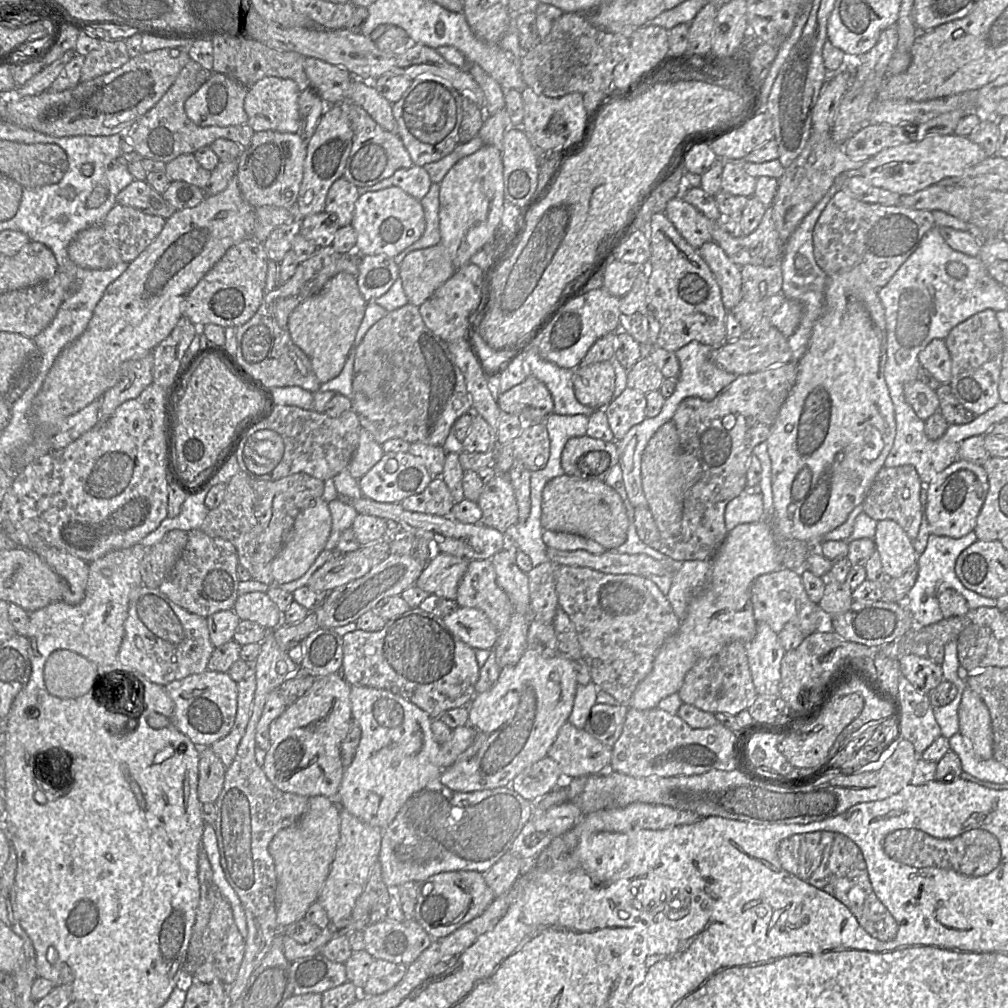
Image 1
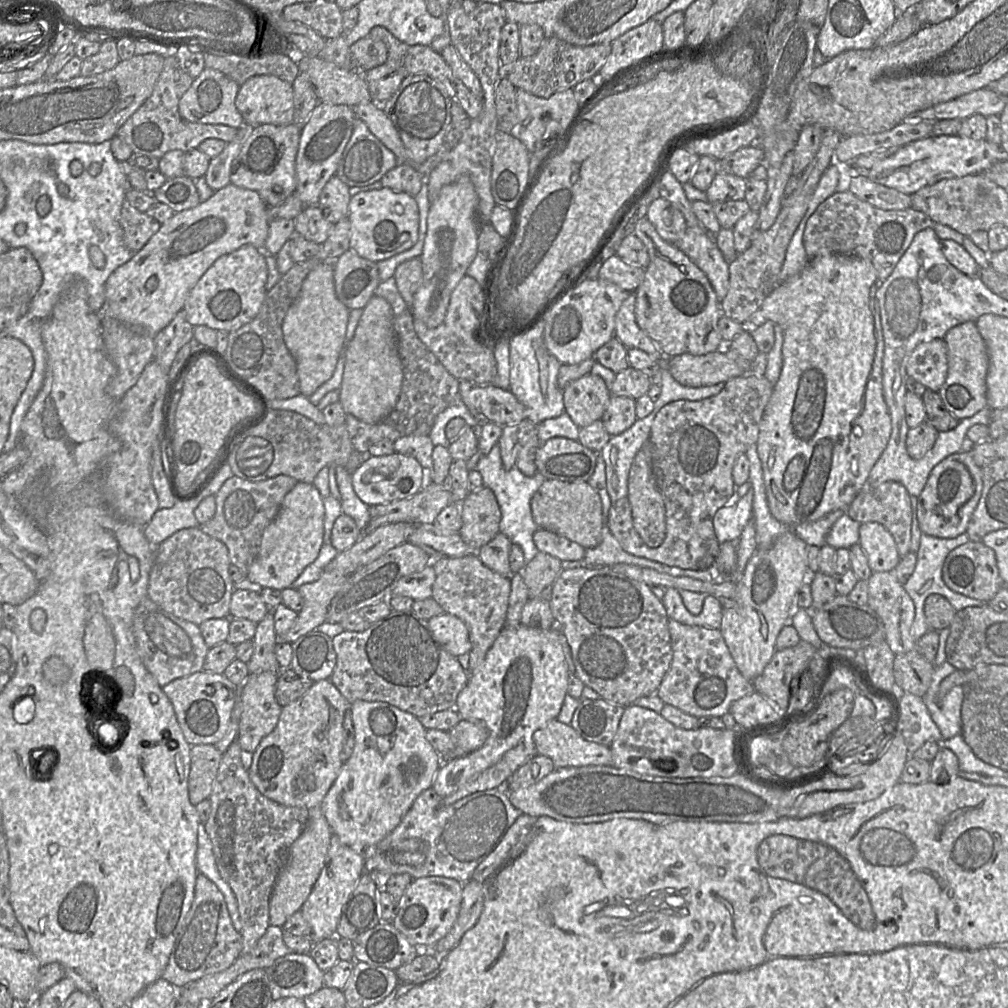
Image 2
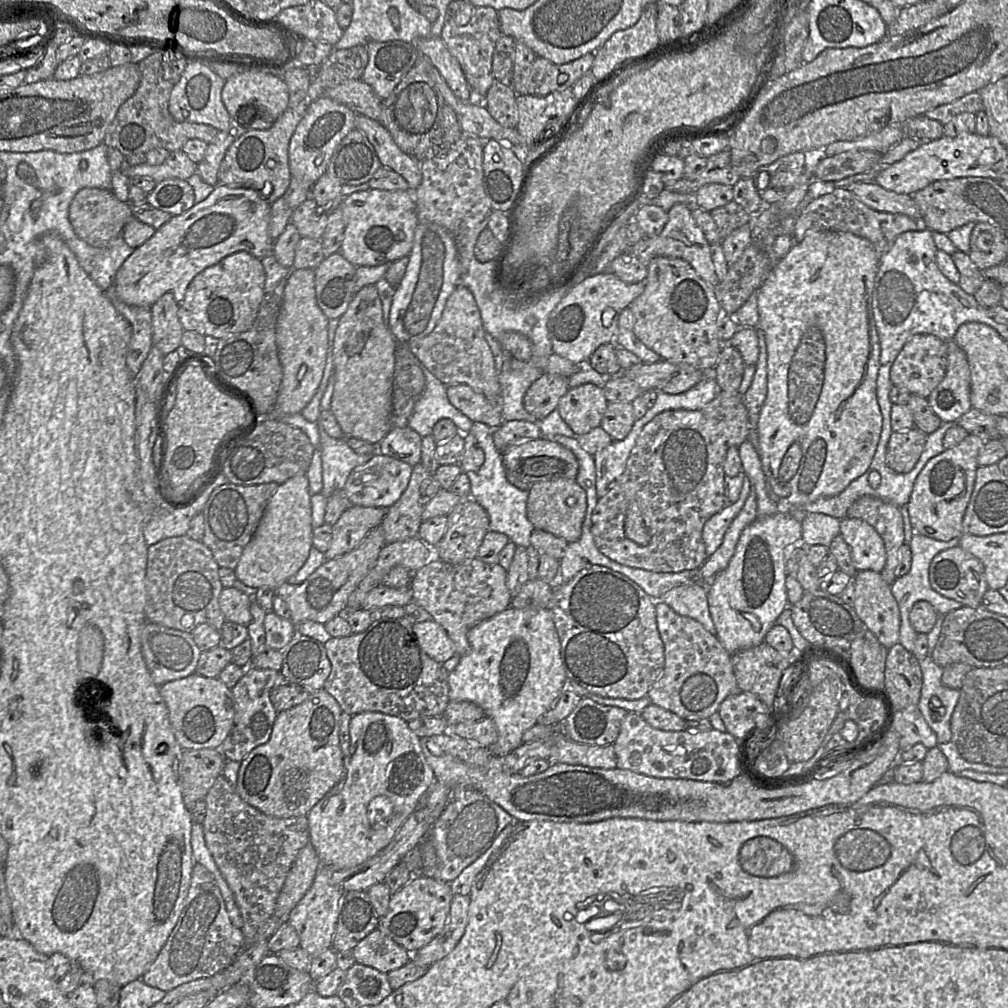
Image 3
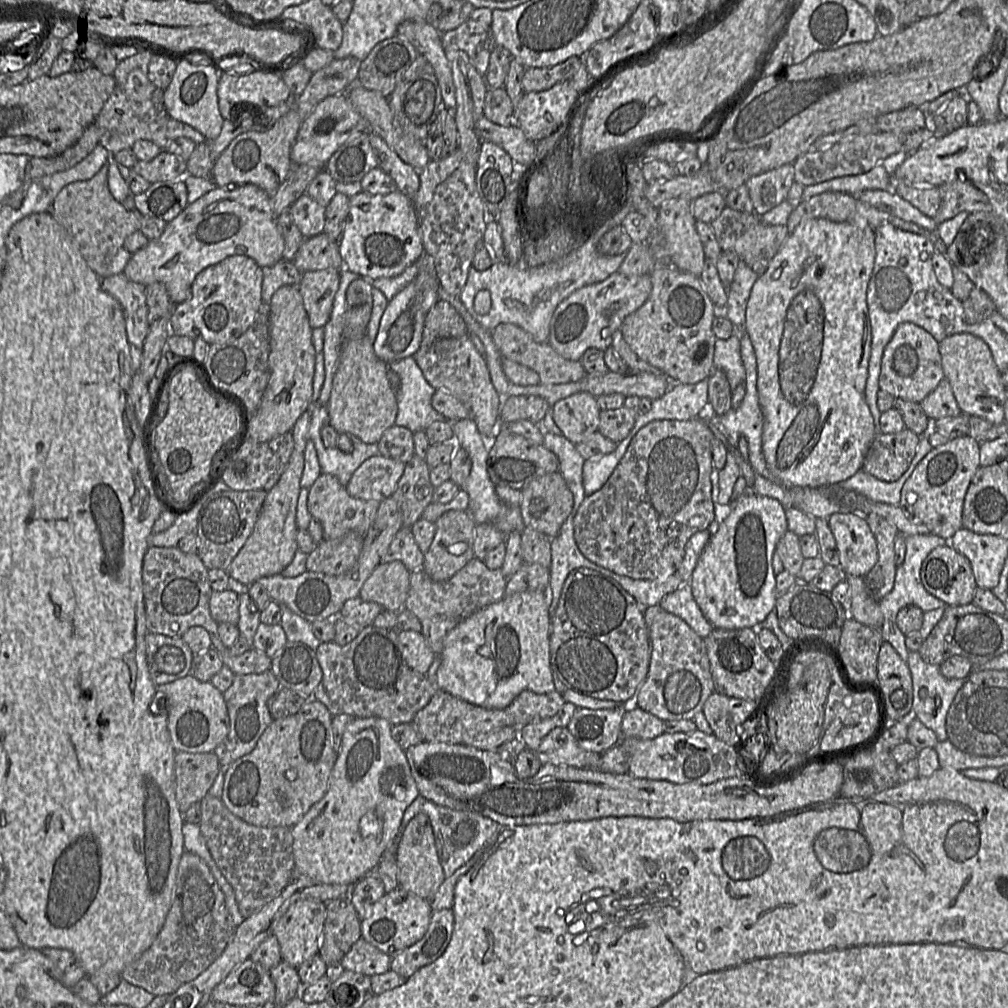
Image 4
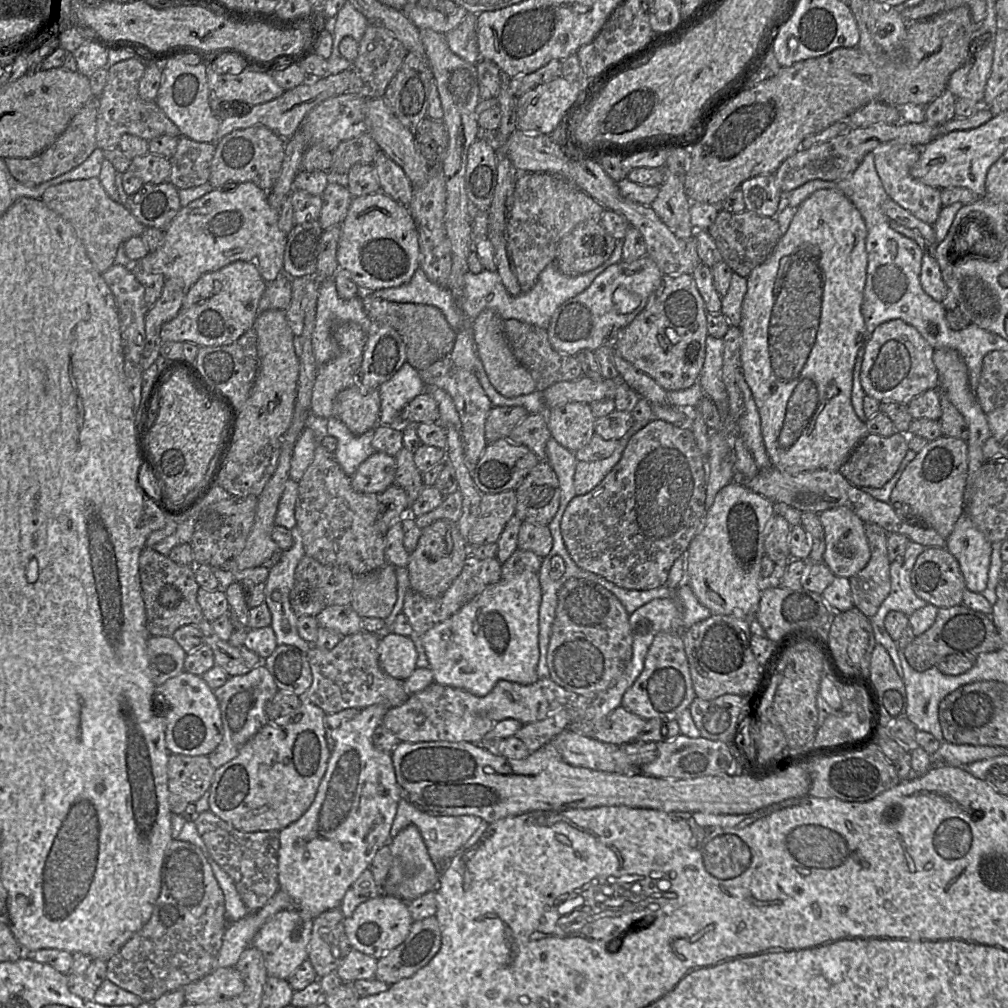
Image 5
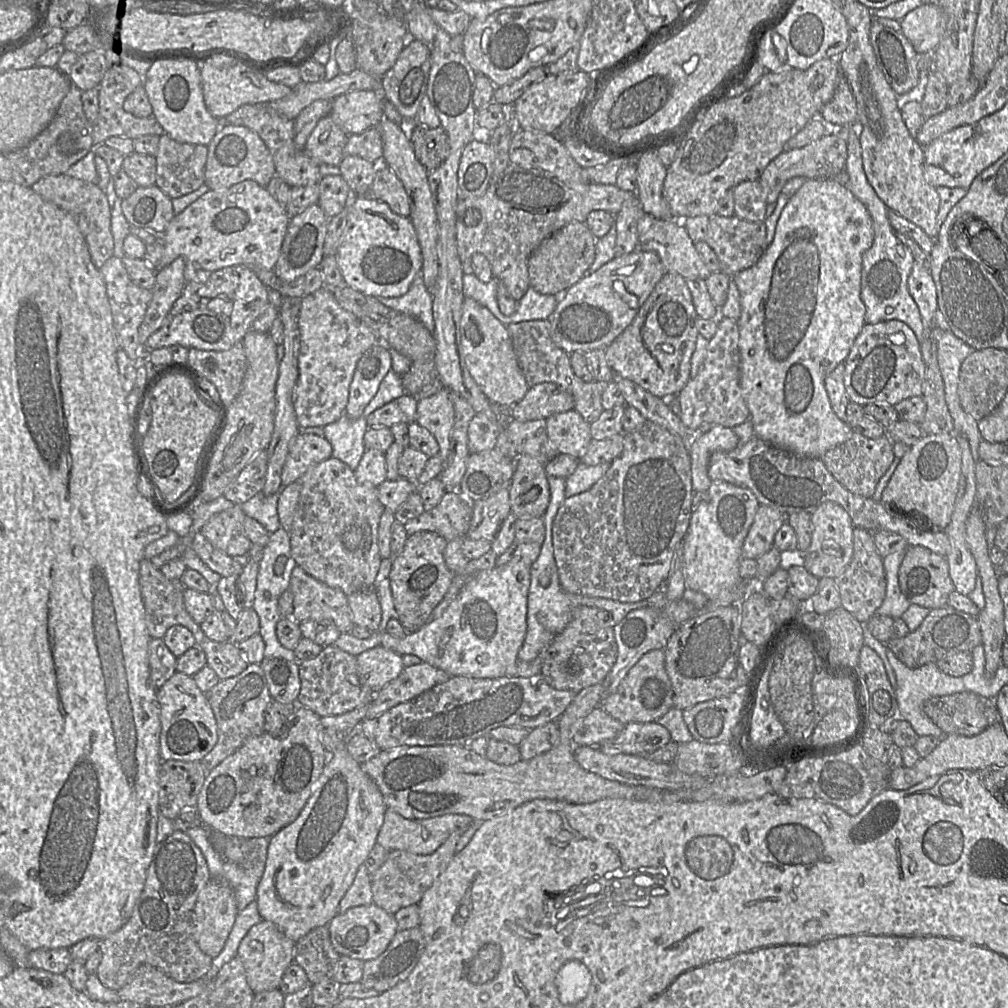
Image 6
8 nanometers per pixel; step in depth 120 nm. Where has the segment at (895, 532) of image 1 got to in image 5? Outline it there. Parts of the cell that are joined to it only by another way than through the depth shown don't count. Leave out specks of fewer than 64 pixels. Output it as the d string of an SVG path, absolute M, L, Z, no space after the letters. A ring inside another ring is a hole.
M845 507L827 509L818 514L824 528L825 552L823 563L836 577L851 578L869 562L871 552L864 529L864 522Z

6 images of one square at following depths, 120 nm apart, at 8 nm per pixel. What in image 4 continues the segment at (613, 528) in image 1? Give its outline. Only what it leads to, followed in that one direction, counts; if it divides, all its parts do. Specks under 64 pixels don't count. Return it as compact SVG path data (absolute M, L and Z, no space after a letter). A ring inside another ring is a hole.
M558 472L540 476L521 489L521 515L527 528L554 538L574 506L574 496Z

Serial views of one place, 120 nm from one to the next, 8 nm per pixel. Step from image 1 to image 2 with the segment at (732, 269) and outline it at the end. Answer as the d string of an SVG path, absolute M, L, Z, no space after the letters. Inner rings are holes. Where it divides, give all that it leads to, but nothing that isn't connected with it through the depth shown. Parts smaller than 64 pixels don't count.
M687 227L682 237L673 243L678 249L685 253L707 276L719 302L724 299L729 289L729 262L724 258L717 247L714 236L705 228Z

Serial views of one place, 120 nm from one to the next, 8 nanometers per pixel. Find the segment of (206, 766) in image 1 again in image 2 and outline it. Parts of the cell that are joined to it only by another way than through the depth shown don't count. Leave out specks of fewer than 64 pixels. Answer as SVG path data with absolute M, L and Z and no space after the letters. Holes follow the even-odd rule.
M213 744L191 746L188 791L189 800L194 806L209 798L222 755Z

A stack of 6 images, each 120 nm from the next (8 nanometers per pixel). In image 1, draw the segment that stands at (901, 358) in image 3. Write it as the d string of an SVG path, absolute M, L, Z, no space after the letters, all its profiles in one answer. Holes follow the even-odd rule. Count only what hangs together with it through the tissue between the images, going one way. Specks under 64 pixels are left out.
M933 339L919 354L921 368L941 384L951 379L951 357L945 340Z

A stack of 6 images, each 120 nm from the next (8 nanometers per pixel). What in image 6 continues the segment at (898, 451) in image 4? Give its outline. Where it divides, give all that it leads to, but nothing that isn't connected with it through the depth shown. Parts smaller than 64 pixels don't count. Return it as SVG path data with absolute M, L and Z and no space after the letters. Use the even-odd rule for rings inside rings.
M854 431L847 441L828 450L820 460L848 491L864 498L872 498L879 480L895 459L893 445L894 442L887 435L870 439Z

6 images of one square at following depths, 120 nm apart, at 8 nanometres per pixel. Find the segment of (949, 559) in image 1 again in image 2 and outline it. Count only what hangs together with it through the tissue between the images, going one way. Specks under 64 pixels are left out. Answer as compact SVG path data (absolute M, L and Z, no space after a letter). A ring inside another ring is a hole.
M966 532L952 539L937 538L922 533L920 547L916 553L917 563L915 570L907 582L903 585L905 591L911 597L915 605L915 618L911 627L911 635L916 642L918 642L923 635L930 631L924 614L924 604L928 596L939 594L945 597L956 609L956 611L965 609L967 607L988 606L987 602L973 599L952 591L944 583L942 578L942 569L947 555L955 548L964 545L969 541L969 536L966 534Z

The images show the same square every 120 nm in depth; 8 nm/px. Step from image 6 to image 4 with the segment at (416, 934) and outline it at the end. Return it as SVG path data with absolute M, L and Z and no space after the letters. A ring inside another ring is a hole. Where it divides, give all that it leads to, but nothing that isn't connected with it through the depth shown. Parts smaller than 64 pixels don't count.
M452 909L433 911L425 935L398 954L391 955L390 970L408 979L420 968L434 962L446 950L453 928Z

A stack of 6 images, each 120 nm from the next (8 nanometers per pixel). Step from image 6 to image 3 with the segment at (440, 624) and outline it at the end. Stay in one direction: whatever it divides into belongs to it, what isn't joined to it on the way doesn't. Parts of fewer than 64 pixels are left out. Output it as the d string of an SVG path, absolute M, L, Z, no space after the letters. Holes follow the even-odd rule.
M509 606L503 612L473 627L468 632L467 638L469 642L468 652L461 656L456 668L449 672L448 683L450 699L451 701L468 701L483 709L486 715L485 717L492 719L498 730L497 741L493 745L489 746L488 749L493 756L505 756L523 744L523 734L537 724L538 719L552 708L552 706L564 692L564 684L567 680L567 676L563 665L561 644L555 628L555 623L549 609L516 609Z

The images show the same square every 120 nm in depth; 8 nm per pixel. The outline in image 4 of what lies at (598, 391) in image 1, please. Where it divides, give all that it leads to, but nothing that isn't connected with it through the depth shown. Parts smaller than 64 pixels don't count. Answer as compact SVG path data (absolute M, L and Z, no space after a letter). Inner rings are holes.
M579 391L557 401L552 416L562 435L577 445L599 428L601 410L597 397Z

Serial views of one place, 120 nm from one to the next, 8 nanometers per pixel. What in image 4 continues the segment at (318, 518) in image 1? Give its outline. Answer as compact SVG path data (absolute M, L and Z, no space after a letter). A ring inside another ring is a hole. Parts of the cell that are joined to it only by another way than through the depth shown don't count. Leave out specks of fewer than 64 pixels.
M307 409L291 429L294 448L286 468L277 483L267 492L252 533L227 569L231 577L245 585L251 585L265 576L281 574L291 563L298 550L296 511L304 468L304 449L309 440L310 422L311 412Z

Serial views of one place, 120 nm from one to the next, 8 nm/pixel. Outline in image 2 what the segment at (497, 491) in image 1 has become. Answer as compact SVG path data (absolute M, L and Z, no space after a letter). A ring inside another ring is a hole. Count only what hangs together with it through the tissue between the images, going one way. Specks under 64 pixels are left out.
M482 486L471 490L458 504L462 518L458 533L477 551L500 532L501 511L495 494Z

